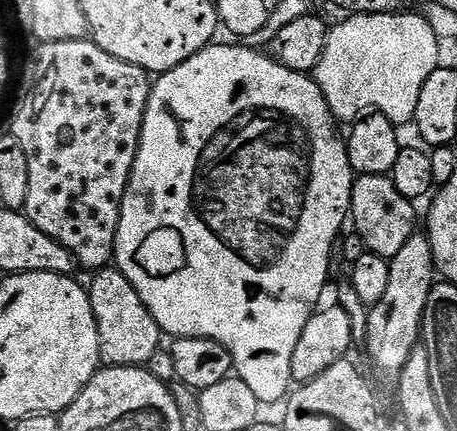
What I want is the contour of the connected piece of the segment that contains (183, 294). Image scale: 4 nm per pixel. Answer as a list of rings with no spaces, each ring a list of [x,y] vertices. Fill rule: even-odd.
[[[246,43],[219,44],[208,45],[197,55],[185,59],[185,63],[162,74],[152,84],[139,150],[123,196],[113,261],[125,279],[133,283],[137,295],[141,295],[141,303],[149,307],[149,315],[157,319],[164,334],[175,339],[208,337],[221,343],[231,353],[231,363],[237,377],[254,392],[260,406],[267,407],[277,404],[279,400],[280,404],[292,392],[293,350],[297,348],[297,339],[301,339],[301,331],[305,331],[305,323],[309,323],[312,313],[320,304],[318,301],[323,297],[327,272],[331,269],[331,248],[335,240],[336,245],[340,240],[339,232],[343,224],[348,224],[351,192],[357,174],[349,163],[346,140],[341,133],[339,137],[340,126],[329,111],[329,103],[325,103],[325,95],[321,95],[321,87],[317,87],[314,76],[289,71],[289,67],[277,63],[274,57],[251,49]]]

